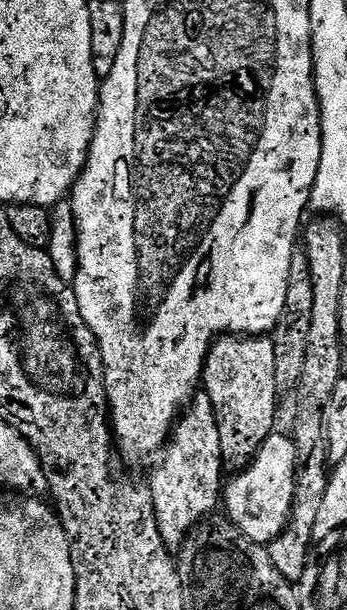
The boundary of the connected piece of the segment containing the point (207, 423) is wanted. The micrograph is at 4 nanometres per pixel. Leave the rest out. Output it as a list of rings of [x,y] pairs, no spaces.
[[[204,391],[198,392],[188,402],[187,408],[180,414],[179,420],[174,424],[168,441],[160,450],[161,462],[153,469],[149,477],[147,488],[149,496],[153,499],[153,515],[157,520],[157,530],[166,546],[177,547],[181,542],[206,520],[205,517],[213,508],[218,508],[223,497],[223,477],[221,481],[221,469],[223,470],[223,454],[219,443],[219,429],[215,419],[213,401]]]

